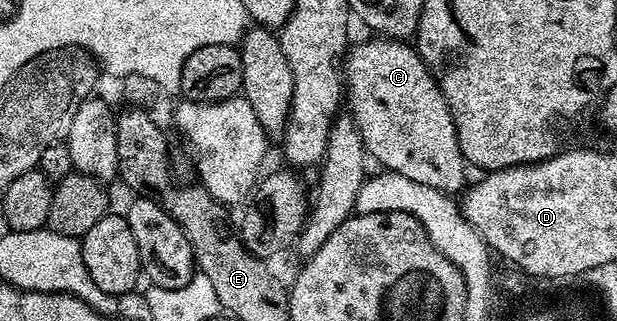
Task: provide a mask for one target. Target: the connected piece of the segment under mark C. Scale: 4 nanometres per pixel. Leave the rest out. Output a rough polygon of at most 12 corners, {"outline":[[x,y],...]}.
{"outline":[[410,42],[346,52],[368,156],[444,193],[468,179],[449,105]]}

